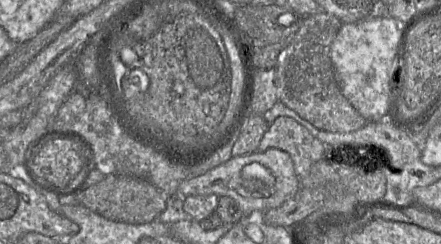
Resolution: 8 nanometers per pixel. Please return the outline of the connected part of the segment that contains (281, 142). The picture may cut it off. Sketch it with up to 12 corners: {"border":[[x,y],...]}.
{"border":[[287,116],[269,124],[257,152],[291,157],[298,178],[329,149]]}

